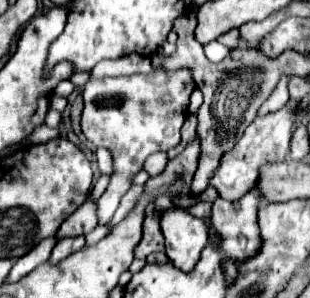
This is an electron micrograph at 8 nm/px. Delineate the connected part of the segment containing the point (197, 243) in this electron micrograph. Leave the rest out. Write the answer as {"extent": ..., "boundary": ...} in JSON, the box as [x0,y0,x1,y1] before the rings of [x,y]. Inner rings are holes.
{"extent":[160,207,208,271],"boundary":[[[170,207],[160,215],[162,235],[166,239],[166,255],[174,267],[190,271],[200,259],[200,251],[208,243],[206,225],[192,213]]]}

